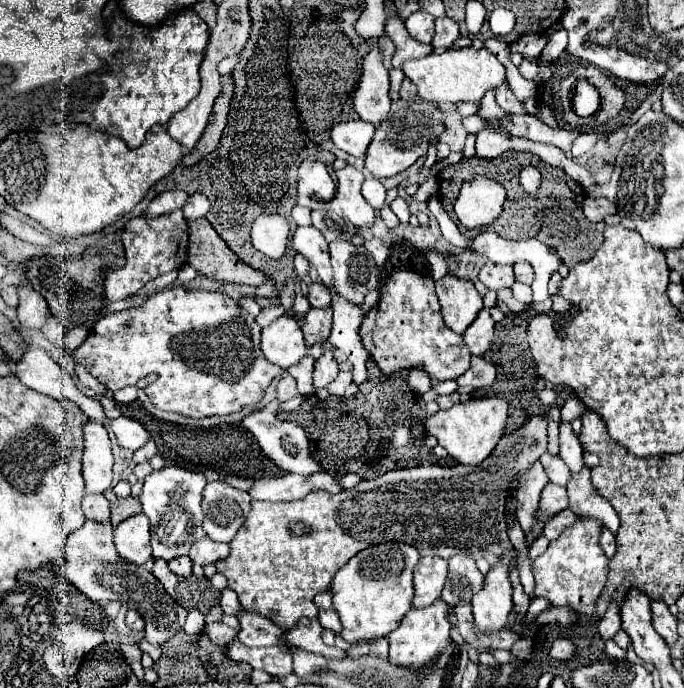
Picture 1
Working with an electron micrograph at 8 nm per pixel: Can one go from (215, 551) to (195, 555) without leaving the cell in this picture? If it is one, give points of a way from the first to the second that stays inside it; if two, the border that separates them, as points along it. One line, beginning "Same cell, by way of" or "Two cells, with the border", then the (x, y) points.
Same cell, by way of (205, 554)

